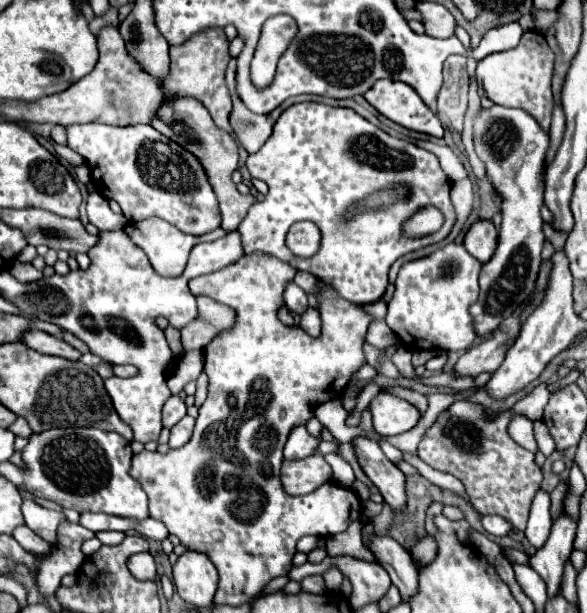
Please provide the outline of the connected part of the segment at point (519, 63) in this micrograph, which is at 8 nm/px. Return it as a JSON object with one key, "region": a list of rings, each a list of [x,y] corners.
{"region":[[[532,30],[524,32],[524,36],[516,48],[498,52],[498,54],[490,54],[478,62],[476,78],[480,82],[480,96],[484,96],[500,106],[524,108],[548,132],[552,106],[554,106],[552,68],[554,68],[554,52],[546,44],[546,38],[540,32],[532,32]]]}

